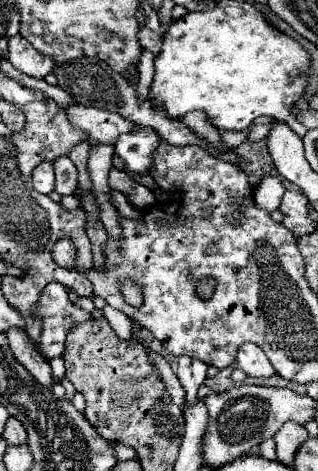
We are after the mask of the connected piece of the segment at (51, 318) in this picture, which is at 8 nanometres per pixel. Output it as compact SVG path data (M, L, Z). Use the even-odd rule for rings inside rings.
M58 282L46 286L42 300L38 304L38 314L42 316L44 322L40 352L48 360L62 356L66 334L72 324L92 320L90 312L84 312L70 302L64 286Z

